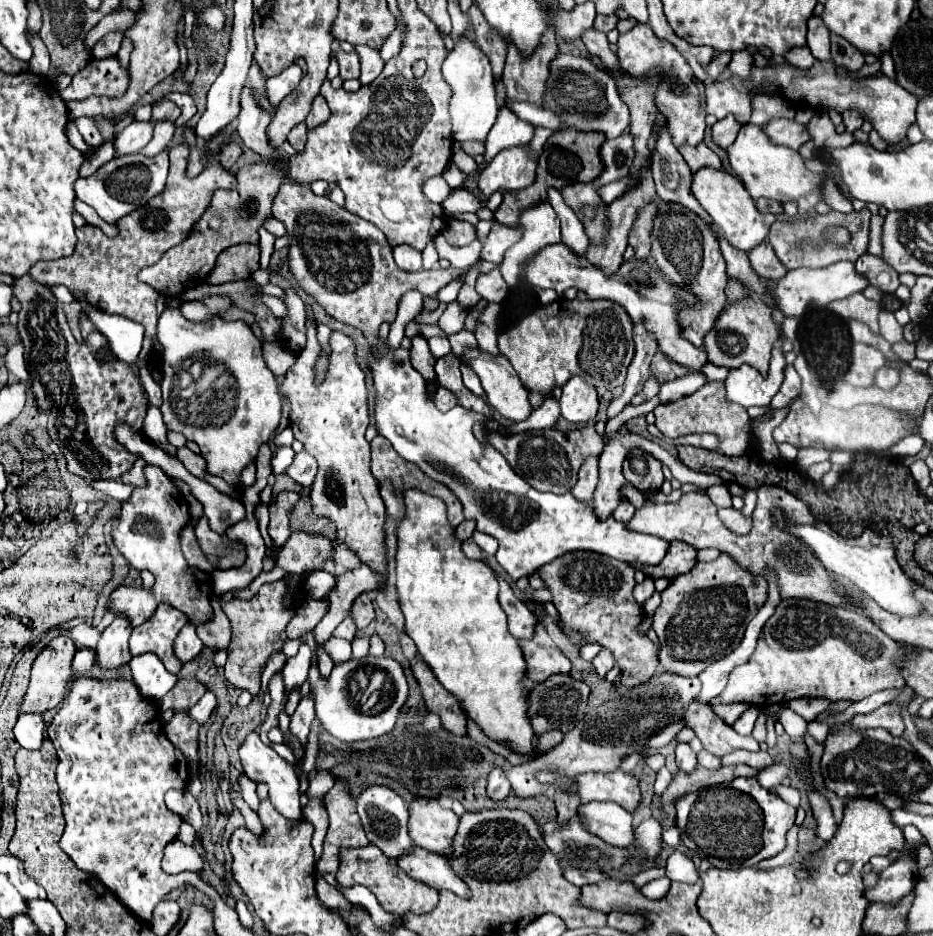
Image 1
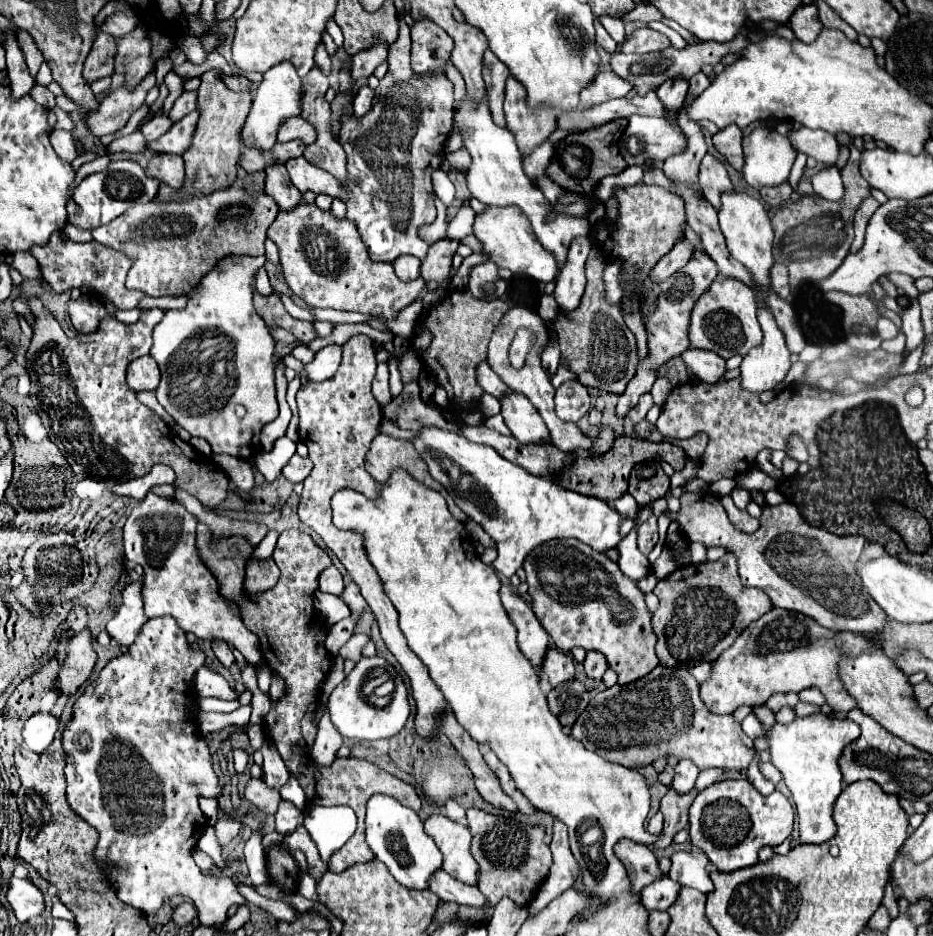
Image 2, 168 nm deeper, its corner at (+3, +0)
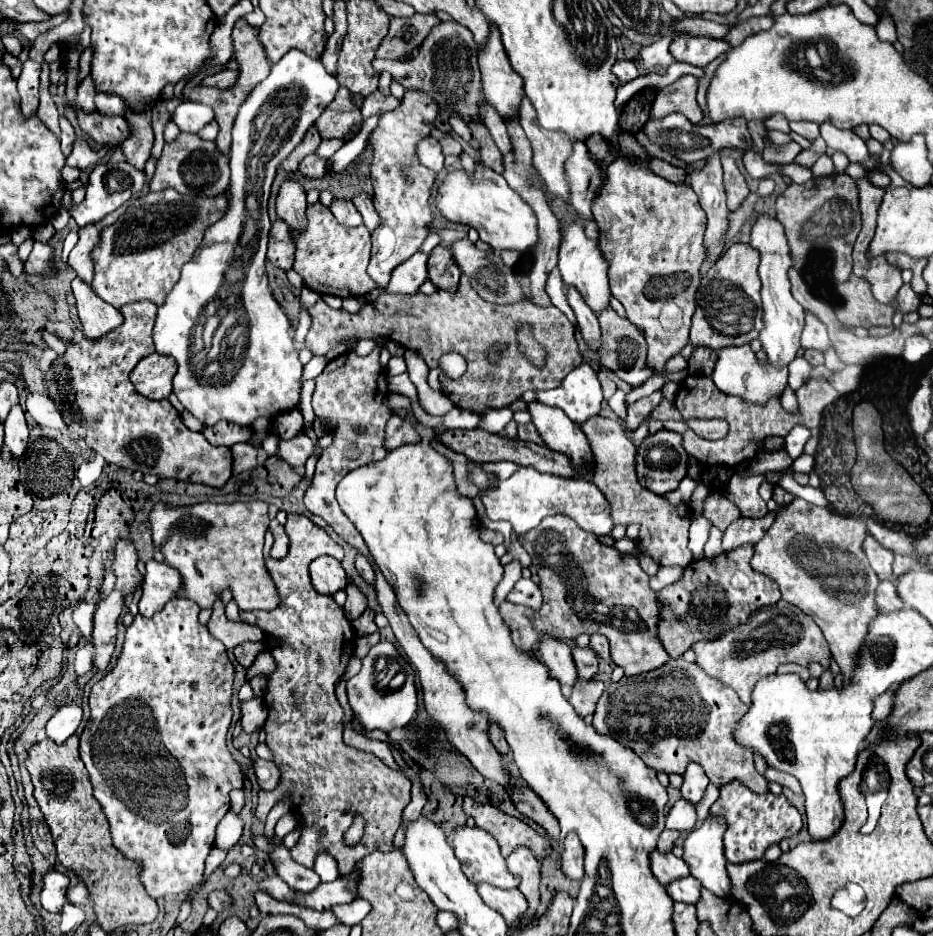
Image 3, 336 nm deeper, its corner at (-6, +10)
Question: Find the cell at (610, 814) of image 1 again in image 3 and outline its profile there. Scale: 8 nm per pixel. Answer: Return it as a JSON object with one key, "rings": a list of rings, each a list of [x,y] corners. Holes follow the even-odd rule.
{"rings":[[[654,850],[650,860],[652,860],[652,872],[654,872],[656,880],[662,886],[668,886],[670,882],[674,882],[674,880],[684,878],[684,876],[690,874],[688,864],[682,858],[676,858],[672,852],[660,854],[658,850]]]}

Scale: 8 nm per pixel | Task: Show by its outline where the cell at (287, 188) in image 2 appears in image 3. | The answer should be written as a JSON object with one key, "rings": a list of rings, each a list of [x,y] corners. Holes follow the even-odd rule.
{"rings":[[[286,180],[280,188],[278,200],[276,200],[276,212],[278,218],[282,222],[286,222],[292,230],[304,232],[306,230],[306,192],[304,188],[294,182],[294,180]]]}

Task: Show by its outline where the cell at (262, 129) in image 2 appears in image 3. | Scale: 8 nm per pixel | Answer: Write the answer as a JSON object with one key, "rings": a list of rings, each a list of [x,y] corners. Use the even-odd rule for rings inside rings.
{"rings":[[[292,48],[272,64],[270,74],[246,98],[234,122],[230,146],[232,178],[228,186],[228,210],[218,222],[208,226],[192,262],[180,270],[176,286],[170,290],[166,302],[158,308],[154,326],[156,352],[168,354],[178,362],[174,394],[170,394],[168,400],[180,414],[186,408],[204,426],[214,426],[218,420],[252,426],[256,418],[274,418],[286,410],[296,408],[296,402],[300,400],[302,368],[298,360],[298,348],[290,332],[290,320],[268,288],[266,244],[272,226],[268,218],[268,196],[274,174],[282,160],[288,158],[288,154],[302,142],[306,130],[336,96],[336,90],[338,82],[324,68],[322,60],[310,58],[302,50]],[[208,332],[224,332],[222,342],[214,342],[212,338],[208,340]]]}

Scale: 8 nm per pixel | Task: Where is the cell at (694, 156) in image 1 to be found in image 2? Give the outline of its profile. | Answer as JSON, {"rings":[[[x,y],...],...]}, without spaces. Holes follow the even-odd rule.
{"rings":[[[705,154],[699,166],[699,186],[703,190],[703,196],[719,208],[719,194],[725,190],[733,190],[733,184],[725,172],[725,166],[711,154]]]}

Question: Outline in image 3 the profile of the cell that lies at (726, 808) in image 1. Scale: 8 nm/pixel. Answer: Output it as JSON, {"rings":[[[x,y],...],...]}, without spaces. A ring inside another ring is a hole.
{"rings":[[[730,782],[720,788],[720,798],[710,808],[712,816],[724,816],[728,820],[728,830],[724,832],[724,848],[726,858],[732,864],[744,864],[752,860],[760,860],[772,844],[778,844],[784,838],[790,838],[800,832],[802,816],[800,812],[786,800],[786,796],[764,794],[758,796],[750,792],[740,782]]]}

